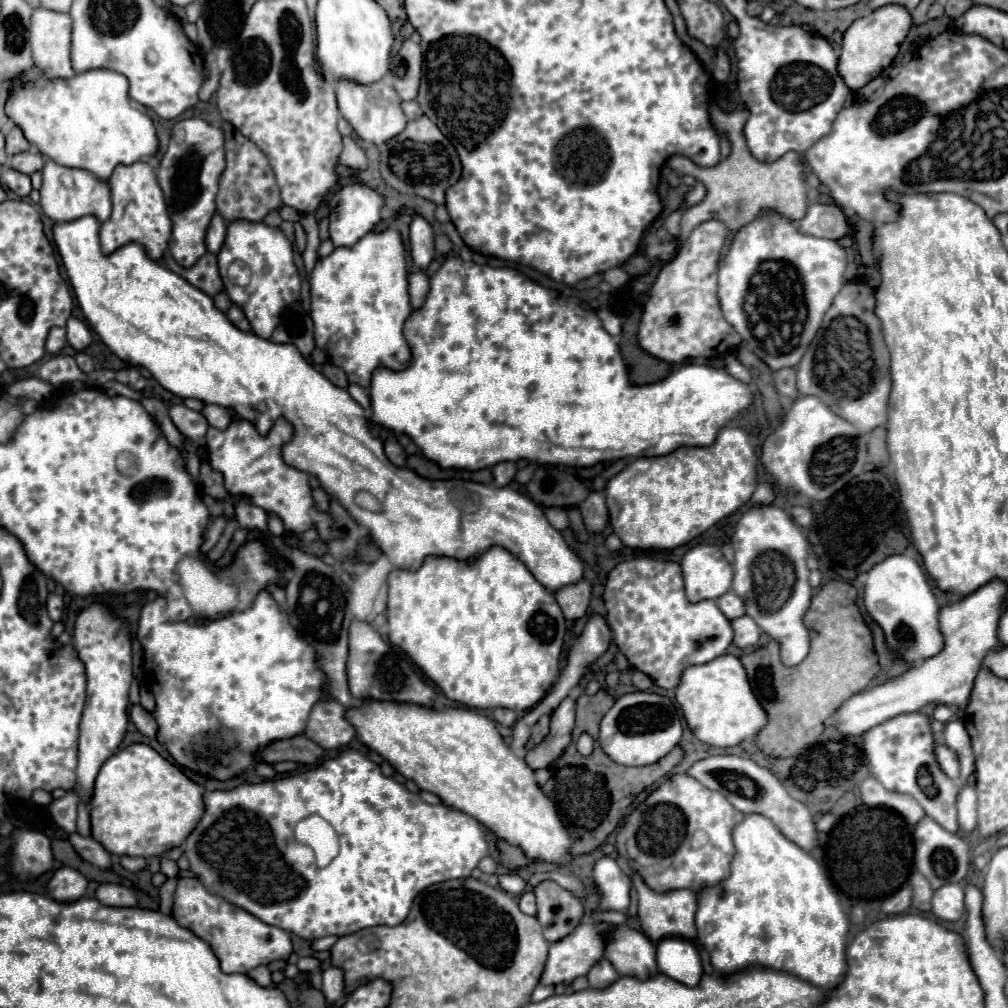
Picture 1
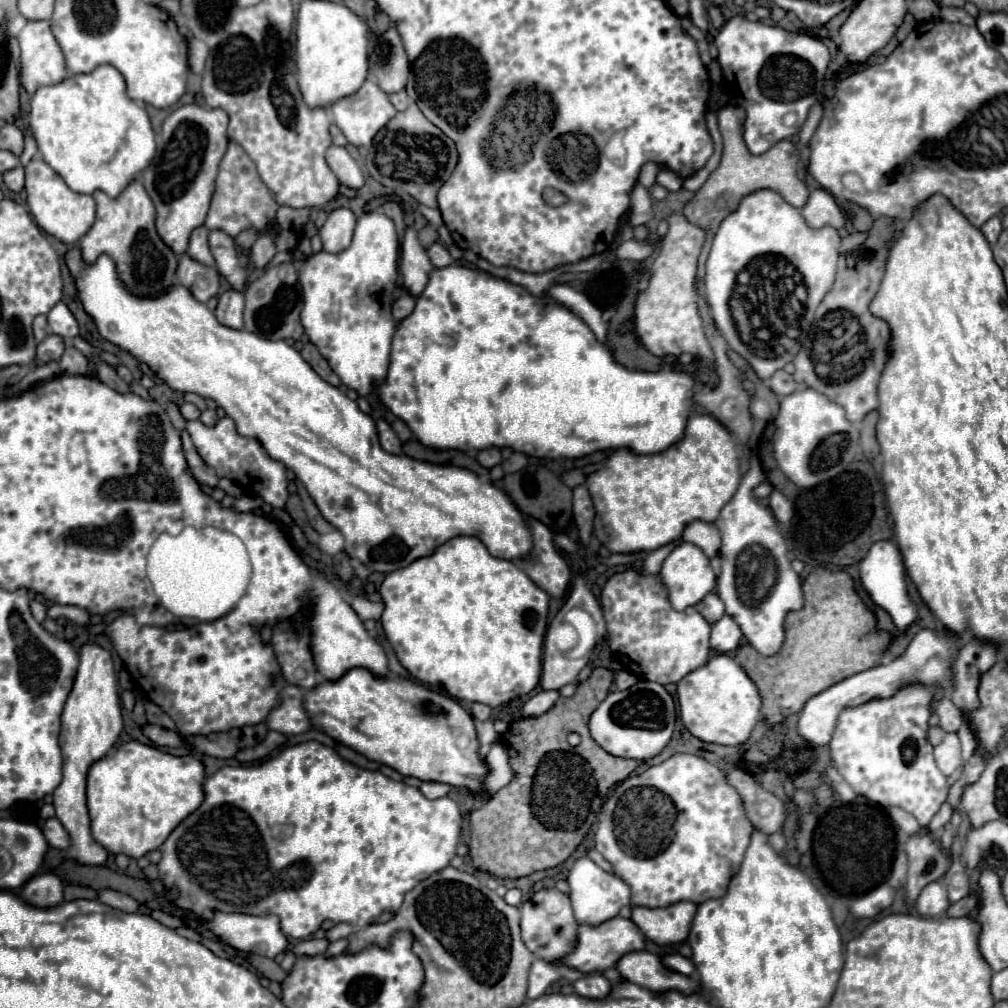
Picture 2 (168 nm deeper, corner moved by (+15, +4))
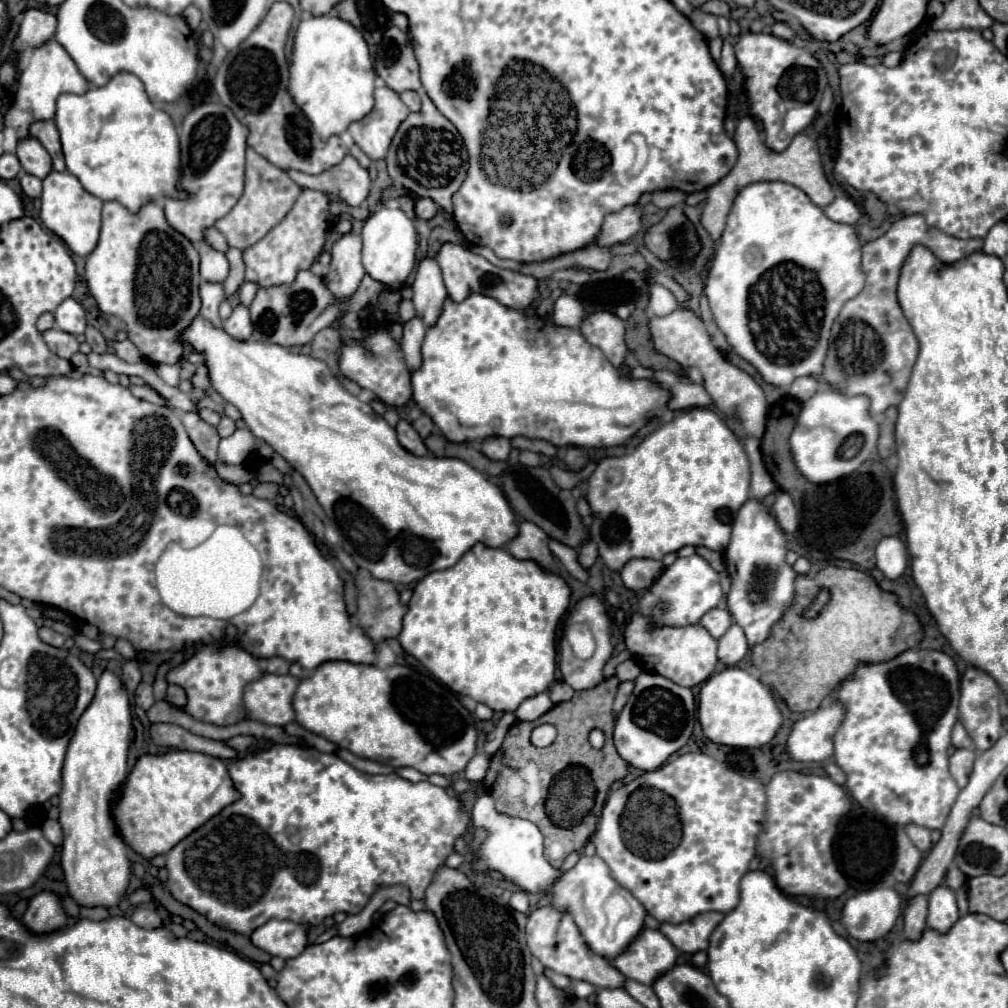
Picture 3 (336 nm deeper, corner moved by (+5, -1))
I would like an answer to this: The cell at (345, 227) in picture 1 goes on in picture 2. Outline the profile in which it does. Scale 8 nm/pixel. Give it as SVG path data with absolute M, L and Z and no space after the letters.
M335 209L329 213L325 225L319 229L323 251L341 253L351 245L355 229L355 215L351 209Z

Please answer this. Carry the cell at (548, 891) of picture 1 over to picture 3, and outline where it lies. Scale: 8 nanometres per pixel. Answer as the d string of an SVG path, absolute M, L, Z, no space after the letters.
M543 906L535 910L529 916L527 922L527 944L531 954L543 962L545 968L551 968L553 972L565 974L573 980L585 980L591 982L597 988L621 988L625 976L615 970L603 956L595 954L587 942L583 942L583 936L579 934L579 928L575 926L575 920L571 918L569 910L559 910L555 906Z

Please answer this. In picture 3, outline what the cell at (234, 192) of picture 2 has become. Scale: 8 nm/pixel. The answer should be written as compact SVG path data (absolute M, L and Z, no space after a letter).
M247 148L247 160L245 160L245 190L239 202L231 208L231 212L215 222L215 228L227 238L229 246L245 250L253 246L257 240L261 240L273 226L277 226L293 208L301 194L301 188L287 176L287 172L275 168L271 162L267 162L263 156L259 156L255 150Z

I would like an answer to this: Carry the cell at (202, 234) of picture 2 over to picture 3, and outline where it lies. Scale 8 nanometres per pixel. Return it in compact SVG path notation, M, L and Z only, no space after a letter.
M207 242L197 244L201 256L201 278L207 282L223 282L229 274L229 262L223 252L213 250Z

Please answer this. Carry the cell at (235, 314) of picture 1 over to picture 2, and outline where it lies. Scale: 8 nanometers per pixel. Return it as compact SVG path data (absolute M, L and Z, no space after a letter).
M229 289L219 295L219 305L215 309L215 317L225 327L243 329L243 307L245 307L243 293Z

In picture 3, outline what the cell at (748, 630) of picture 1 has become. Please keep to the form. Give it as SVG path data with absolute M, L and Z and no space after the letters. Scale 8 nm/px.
M733 624L721 638L719 638L719 648L717 648L717 656L723 664L727 666L735 666L745 654L747 654L749 646L747 646L747 638L745 632L739 624Z

